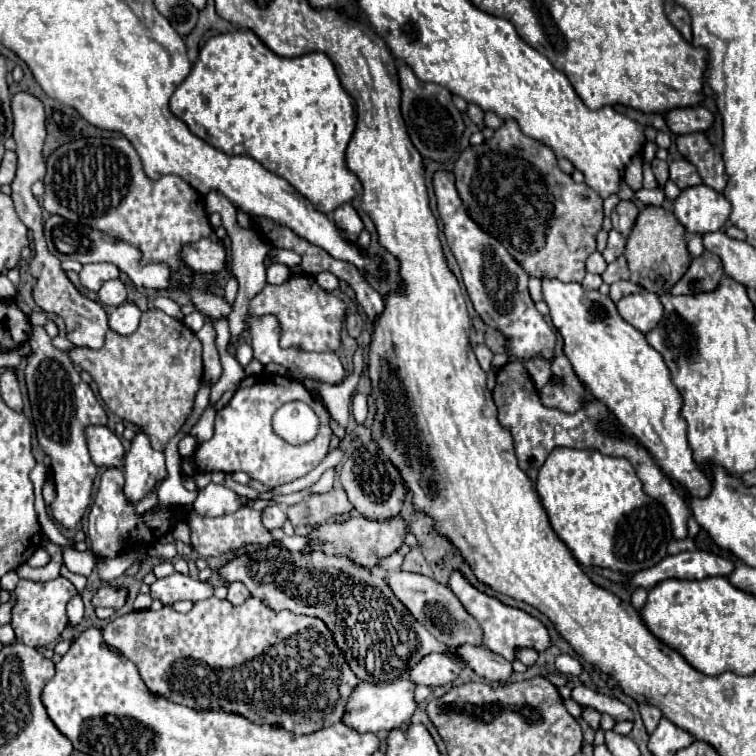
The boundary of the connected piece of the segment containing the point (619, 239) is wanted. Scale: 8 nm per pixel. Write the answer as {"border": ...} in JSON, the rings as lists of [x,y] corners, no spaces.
{"border":[[[610,231],[610,235],[608,235],[608,245],[606,245],[606,249],[602,251],[606,263],[612,263],[614,259],[618,259],[618,257],[624,253],[624,247],[626,247],[624,237],[622,237],[618,231]]]}

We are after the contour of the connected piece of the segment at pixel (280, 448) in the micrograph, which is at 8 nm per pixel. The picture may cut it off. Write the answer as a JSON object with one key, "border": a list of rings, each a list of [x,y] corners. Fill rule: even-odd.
{"border":[[[258,373],[258,375],[246,377],[238,385],[230,403],[216,413],[214,435],[210,441],[196,445],[196,451],[192,455],[192,463],[196,465],[198,473],[244,471],[252,479],[274,489],[274,487],[280,487],[284,483],[292,483],[298,477],[310,473],[328,455],[330,439],[332,439],[332,431],[328,425],[328,413],[324,411],[324,407],[320,403],[314,401],[312,393],[300,381],[286,379],[286,377],[272,375],[272,373]],[[290,401],[304,401],[320,417],[318,437],[314,437],[306,445],[294,447],[294,445],[286,443],[284,439],[280,439],[272,431],[272,423],[270,423],[272,415],[276,413],[276,409],[280,409],[280,405],[290,403]]]}

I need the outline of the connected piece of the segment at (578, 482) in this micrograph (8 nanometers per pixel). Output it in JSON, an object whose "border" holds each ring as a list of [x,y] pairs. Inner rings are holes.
{"border":[[[556,447],[538,473],[536,489],[548,513],[552,529],[584,567],[638,573],[654,567],[666,557],[666,547],[672,541],[670,517],[660,503],[656,503],[642,491],[642,483],[636,477],[636,471],[632,469],[628,459],[602,455],[596,449]]]}

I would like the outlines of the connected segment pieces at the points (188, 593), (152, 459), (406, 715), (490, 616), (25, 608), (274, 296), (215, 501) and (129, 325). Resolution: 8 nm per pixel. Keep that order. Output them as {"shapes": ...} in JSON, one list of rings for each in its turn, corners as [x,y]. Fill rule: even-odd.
{"shapes":[[[[174,573],[170,577],[156,579],[150,585],[150,597],[160,599],[164,605],[172,605],[182,599],[196,603],[196,601],[208,599],[212,595],[214,595],[214,589],[210,583],[202,583],[202,581],[182,575],[182,573]]],[[[140,431],[130,443],[130,449],[124,459],[124,495],[128,501],[138,503],[142,501],[152,489],[168,479],[166,467],[164,467],[164,453],[154,451],[150,447],[148,437]]],[[[396,679],[392,683],[384,685],[372,685],[372,683],[360,683],[348,697],[348,705],[342,717],[342,723],[350,729],[356,729],[358,733],[378,733],[378,731],[392,731],[410,721],[410,717],[416,711],[414,701],[414,683],[406,679]]],[[[454,571],[452,577],[450,577],[450,589],[460,599],[460,603],[468,609],[468,613],[482,625],[482,629],[484,629],[484,647],[490,649],[492,653],[498,653],[506,661],[512,663],[516,659],[516,649],[534,649],[534,651],[548,649],[550,637],[548,637],[546,627],[538,619],[530,617],[528,613],[524,613],[520,609],[504,605],[494,597],[488,597],[488,595],[476,591],[458,571]]],[[[56,577],[46,583],[20,579],[16,587],[16,607],[12,611],[12,627],[16,631],[16,637],[30,647],[46,647],[48,643],[56,641],[68,623],[66,605],[76,593],[78,591],[74,589],[74,585],[64,577]]],[[[292,275],[282,285],[266,285],[252,301],[252,315],[276,315],[282,325],[282,347],[302,347],[306,351],[334,351],[340,345],[340,329],[346,305],[320,289],[312,275]]],[[[208,483],[204,489],[198,491],[198,497],[192,503],[192,509],[200,513],[200,517],[220,517],[220,515],[230,515],[238,511],[242,501],[246,501],[246,497],[238,497],[228,487]]],[[[124,303],[114,309],[114,313],[110,315],[108,321],[116,333],[130,335],[136,331],[136,327],[140,323],[140,315],[142,315],[142,311],[134,303]]]]}

